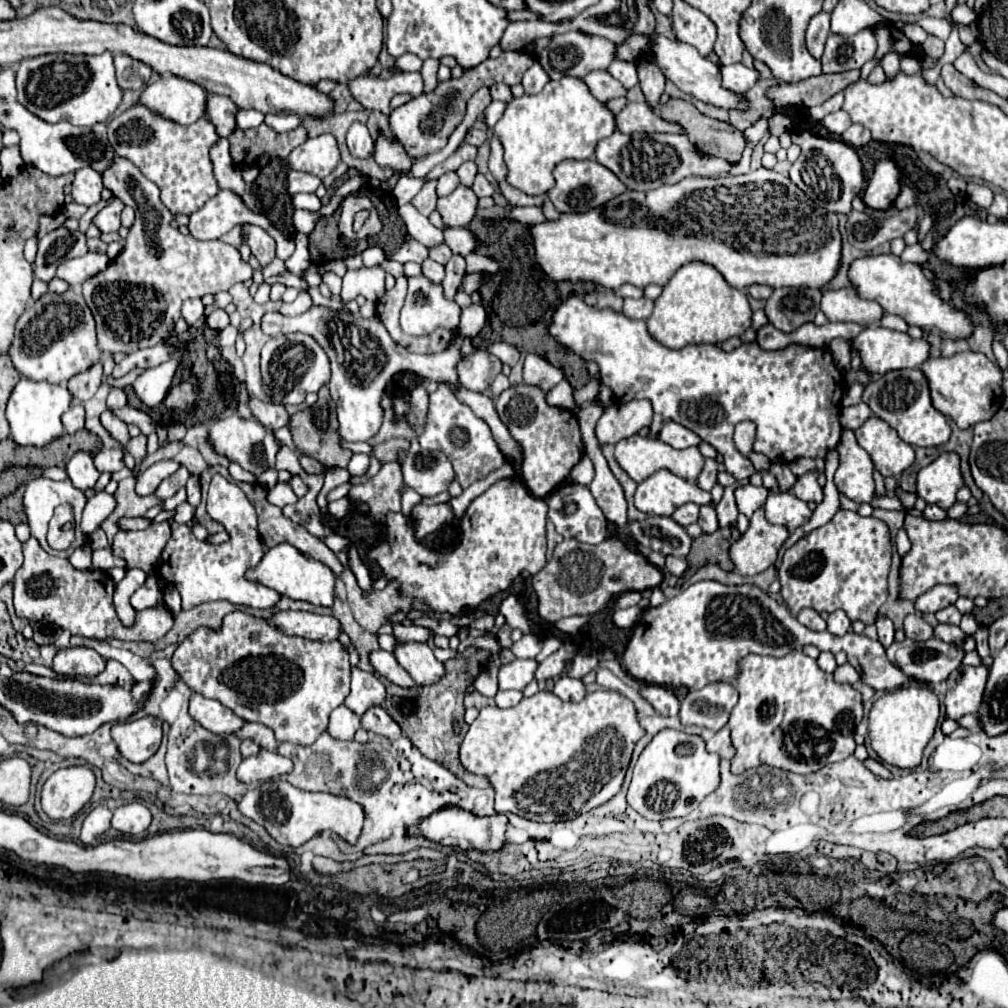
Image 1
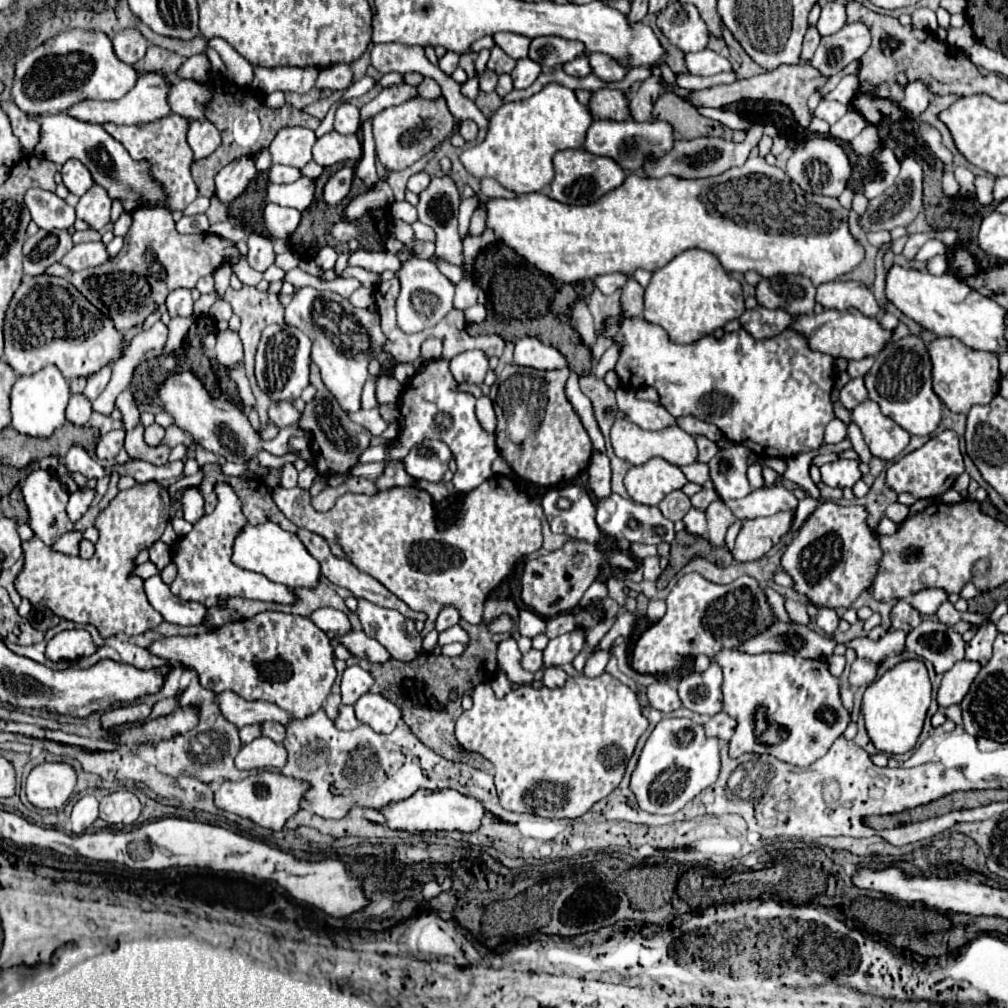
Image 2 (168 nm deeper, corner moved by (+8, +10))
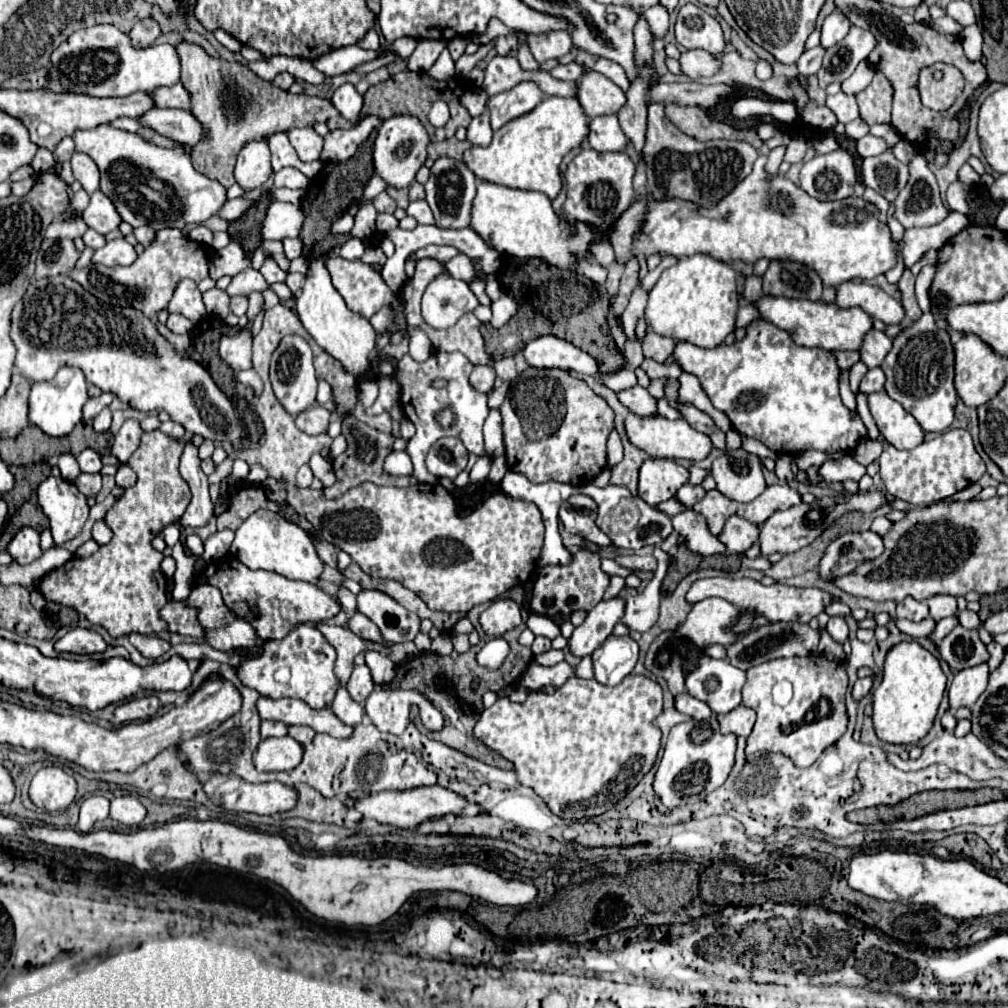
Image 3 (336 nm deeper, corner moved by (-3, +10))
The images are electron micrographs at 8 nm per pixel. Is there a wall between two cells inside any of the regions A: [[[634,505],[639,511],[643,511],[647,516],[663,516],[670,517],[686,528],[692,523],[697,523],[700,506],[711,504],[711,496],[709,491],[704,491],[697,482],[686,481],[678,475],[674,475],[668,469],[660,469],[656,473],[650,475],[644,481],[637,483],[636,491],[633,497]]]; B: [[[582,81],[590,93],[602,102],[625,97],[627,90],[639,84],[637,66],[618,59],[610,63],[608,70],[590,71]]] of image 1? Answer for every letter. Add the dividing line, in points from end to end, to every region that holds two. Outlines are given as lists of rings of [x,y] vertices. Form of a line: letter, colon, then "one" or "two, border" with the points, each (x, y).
A: two, border (699, 506), (693, 502), (686, 502), (681, 504), (672, 515)
B: two, border (607, 72), (617, 80), (626, 90)

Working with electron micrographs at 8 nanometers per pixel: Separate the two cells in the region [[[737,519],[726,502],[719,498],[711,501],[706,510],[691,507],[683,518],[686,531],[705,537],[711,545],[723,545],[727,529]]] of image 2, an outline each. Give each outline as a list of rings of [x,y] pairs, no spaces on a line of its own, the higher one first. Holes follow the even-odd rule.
[[[721,498],[711,501],[705,510],[705,515],[707,520],[706,540],[711,545],[723,545],[726,531],[737,517],[732,514],[731,509],[726,506],[726,502]]]
[[[691,507],[690,511],[686,512],[683,518],[686,531],[694,535],[705,537],[707,535],[707,520],[705,510]]]

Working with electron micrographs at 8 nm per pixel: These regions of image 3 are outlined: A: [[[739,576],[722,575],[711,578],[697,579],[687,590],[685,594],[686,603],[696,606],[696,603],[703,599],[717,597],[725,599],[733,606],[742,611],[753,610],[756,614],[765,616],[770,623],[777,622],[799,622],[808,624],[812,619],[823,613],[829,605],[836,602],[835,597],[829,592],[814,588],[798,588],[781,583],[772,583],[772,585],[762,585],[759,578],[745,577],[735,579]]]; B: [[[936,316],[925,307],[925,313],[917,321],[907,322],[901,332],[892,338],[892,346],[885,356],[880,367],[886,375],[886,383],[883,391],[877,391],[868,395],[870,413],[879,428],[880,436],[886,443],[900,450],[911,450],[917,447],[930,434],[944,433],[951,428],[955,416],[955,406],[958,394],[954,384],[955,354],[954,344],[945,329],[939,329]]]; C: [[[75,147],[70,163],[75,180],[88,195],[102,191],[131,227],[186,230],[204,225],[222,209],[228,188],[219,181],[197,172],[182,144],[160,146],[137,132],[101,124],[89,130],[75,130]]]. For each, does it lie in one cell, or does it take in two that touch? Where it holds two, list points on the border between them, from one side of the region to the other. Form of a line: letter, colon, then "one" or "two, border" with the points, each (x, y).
A: one
B: two, border (883, 390), (896, 400), (914, 418), (920, 428), (927, 433)
C: two, border (75, 151), (84, 152), (95, 163), (99, 171), (100, 189)

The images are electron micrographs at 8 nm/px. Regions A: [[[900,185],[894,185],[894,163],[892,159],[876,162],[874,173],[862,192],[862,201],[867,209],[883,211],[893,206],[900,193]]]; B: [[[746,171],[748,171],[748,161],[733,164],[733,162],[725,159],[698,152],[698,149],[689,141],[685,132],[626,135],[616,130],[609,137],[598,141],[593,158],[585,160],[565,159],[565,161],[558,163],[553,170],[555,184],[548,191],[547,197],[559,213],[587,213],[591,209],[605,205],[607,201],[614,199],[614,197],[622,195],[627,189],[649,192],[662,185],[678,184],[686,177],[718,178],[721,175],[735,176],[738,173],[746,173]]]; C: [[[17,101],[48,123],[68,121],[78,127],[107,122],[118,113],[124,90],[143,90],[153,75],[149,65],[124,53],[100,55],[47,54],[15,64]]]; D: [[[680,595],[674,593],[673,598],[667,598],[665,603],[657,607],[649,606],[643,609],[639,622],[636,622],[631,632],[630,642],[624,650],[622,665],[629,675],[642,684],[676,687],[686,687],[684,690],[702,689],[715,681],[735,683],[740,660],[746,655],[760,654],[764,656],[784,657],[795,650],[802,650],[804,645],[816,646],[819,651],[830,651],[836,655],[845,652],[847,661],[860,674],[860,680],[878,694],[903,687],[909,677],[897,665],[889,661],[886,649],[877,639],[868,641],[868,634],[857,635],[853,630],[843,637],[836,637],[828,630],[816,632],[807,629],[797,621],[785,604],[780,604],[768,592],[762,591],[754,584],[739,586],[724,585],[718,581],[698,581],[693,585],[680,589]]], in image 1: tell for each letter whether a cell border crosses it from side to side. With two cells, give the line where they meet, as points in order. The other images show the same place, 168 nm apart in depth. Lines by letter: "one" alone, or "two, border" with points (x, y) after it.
A: one
B: two, border (594, 157), (610, 171), (627, 188)
C: two, border (113, 54), (112, 61), (115, 78), (117, 84), (123, 90)
D: one

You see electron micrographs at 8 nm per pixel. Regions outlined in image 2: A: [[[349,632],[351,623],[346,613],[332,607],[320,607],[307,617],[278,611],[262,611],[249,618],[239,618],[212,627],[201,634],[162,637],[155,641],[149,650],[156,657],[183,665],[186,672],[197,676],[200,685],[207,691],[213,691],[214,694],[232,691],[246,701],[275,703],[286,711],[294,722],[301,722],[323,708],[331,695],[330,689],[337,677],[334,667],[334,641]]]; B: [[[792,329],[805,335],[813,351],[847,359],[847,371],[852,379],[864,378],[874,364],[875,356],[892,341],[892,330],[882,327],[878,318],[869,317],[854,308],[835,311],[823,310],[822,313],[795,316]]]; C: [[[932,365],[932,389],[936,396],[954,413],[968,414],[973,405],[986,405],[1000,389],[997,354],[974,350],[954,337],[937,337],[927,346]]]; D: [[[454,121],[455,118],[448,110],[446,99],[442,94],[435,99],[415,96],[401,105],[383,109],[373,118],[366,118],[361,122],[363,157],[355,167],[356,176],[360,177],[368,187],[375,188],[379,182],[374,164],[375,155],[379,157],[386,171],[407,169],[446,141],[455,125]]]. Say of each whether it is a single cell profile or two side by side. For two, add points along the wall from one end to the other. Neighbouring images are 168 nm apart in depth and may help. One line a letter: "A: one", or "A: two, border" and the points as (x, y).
A: two, border (309, 616), (320, 628), (333, 641)
B: two, border (874, 356), (870, 355), (847, 360)
C: one
D: two, border (371, 118), (374, 149), (377, 154)

